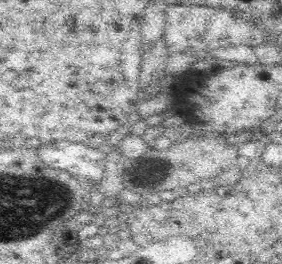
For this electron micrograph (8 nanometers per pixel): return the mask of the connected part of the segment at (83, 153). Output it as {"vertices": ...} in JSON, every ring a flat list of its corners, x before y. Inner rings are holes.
{"vertices":[[57,141,51,145,39,145,38,158,51,169,66,170,73,176,99,183,106,172,105,153,83,144]]}

